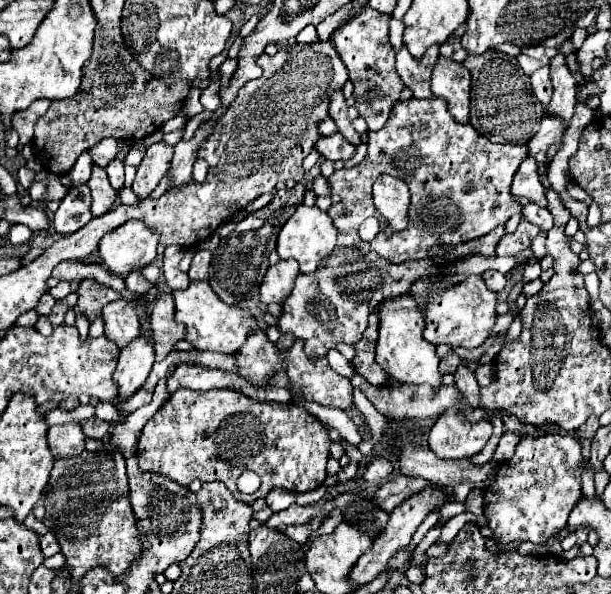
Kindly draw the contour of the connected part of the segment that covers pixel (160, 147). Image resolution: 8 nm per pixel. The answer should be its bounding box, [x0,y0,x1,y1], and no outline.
[133,142,173,198]

